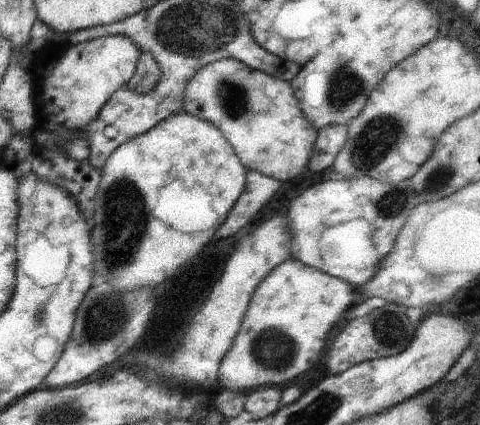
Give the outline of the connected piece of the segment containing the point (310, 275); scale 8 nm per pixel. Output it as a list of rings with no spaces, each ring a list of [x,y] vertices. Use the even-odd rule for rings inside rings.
[[[297,258],[286,260],[273,268],[269,276],[257,286],[249,310],[241,322],[241,328],[229,352],[222,359],[219,369],[219,385],[227,390],[253,391],[259,387],[283,387],[296,376],[314,370],[319,356],[325,348],[327,335],[333,325],[343,317],[351,304],[358,304],[361,298],[359,290],[345,280],[339,280],[330,274],[315,270]]]

